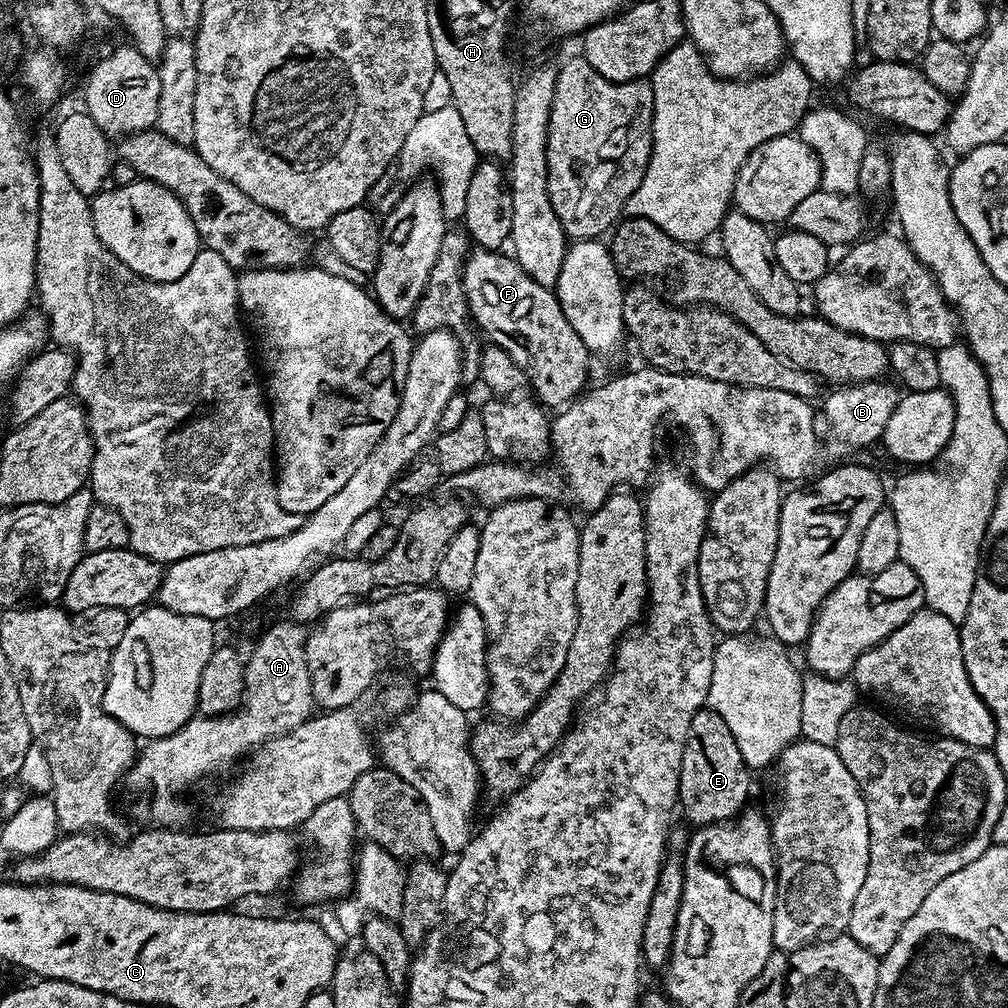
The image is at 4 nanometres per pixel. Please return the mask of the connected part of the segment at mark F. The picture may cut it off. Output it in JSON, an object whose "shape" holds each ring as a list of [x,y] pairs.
{"shape":[[[473,247],[462,261],[464,300],[471,319],[476,319],[477,326],[493,336],[498,347],[519,366],[525,381],[536,387],[535,395],[543,405],[552,410],[567,406],[585,391],[589,350],[562,314],[555,291],[534,282],[515,256],[504,254]]]}

